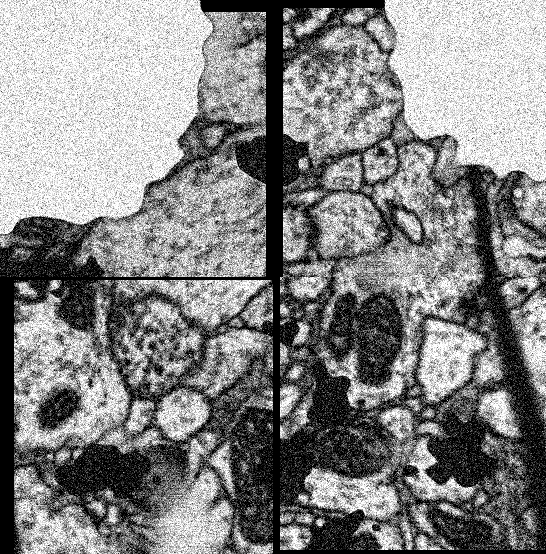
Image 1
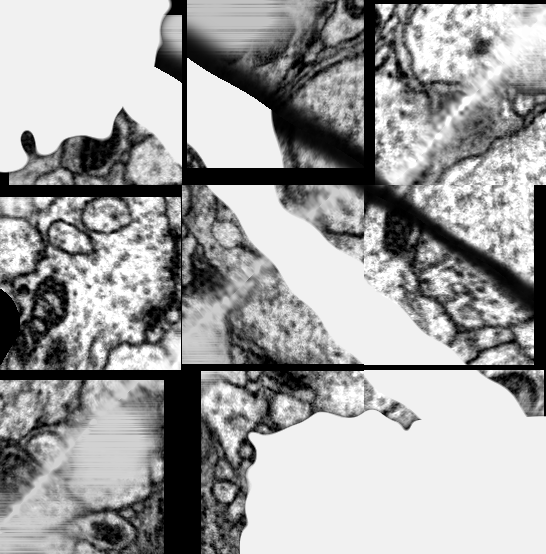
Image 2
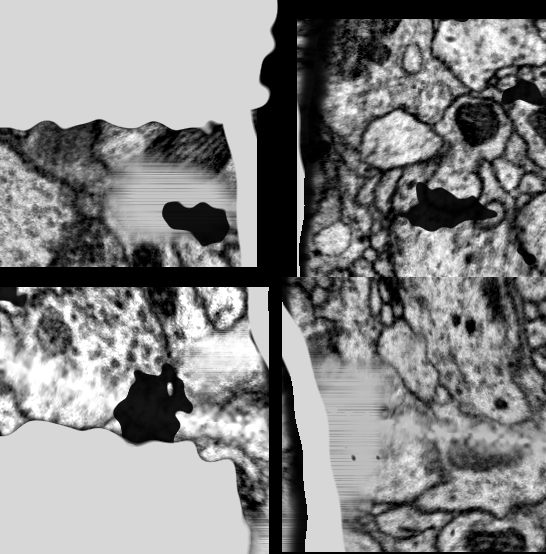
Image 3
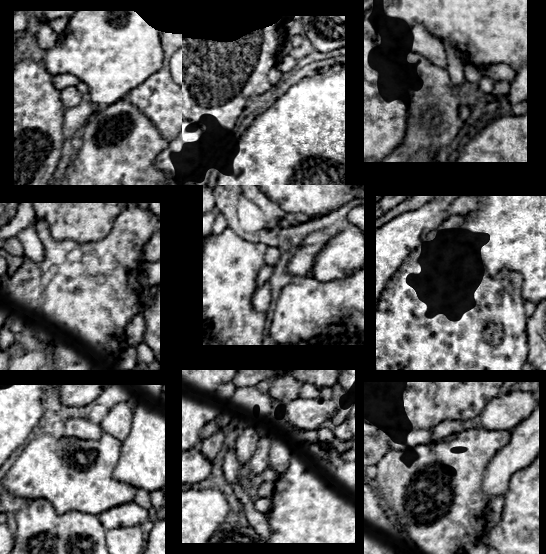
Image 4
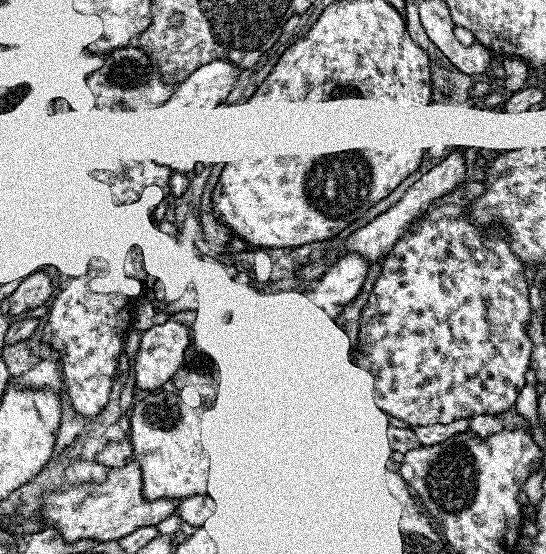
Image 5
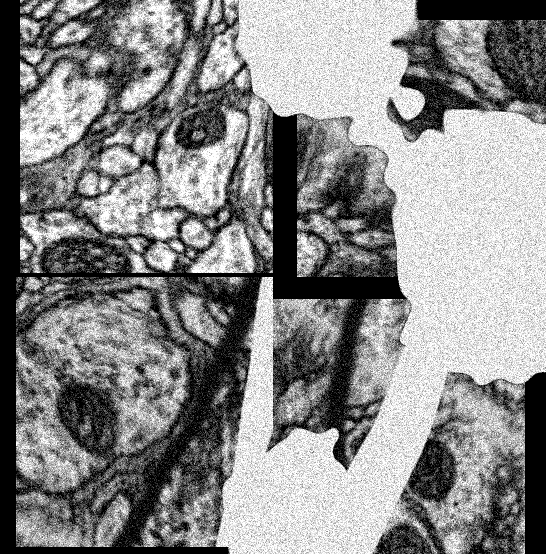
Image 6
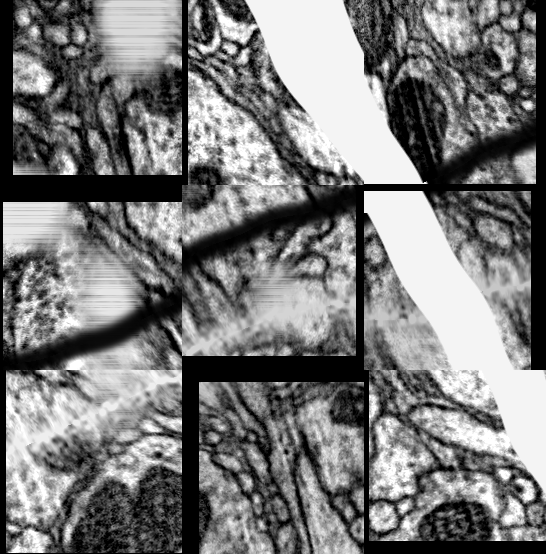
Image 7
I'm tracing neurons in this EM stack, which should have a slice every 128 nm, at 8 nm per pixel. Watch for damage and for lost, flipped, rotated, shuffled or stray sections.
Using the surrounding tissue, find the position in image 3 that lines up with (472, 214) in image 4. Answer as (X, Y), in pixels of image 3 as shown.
(45, 199)

